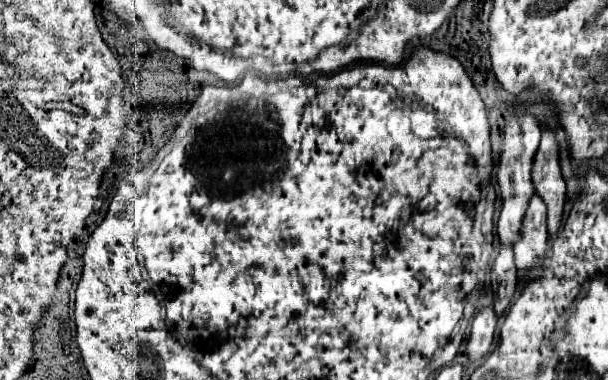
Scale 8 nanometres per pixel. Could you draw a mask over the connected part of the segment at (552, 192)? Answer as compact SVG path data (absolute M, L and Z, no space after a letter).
M543 130L541 146L535 154L533 184L547 206L547 232L551 236L561 226L563 204L565 204L565 180L561 176L561 166L559 166L559 148L555 134L551 130Z

